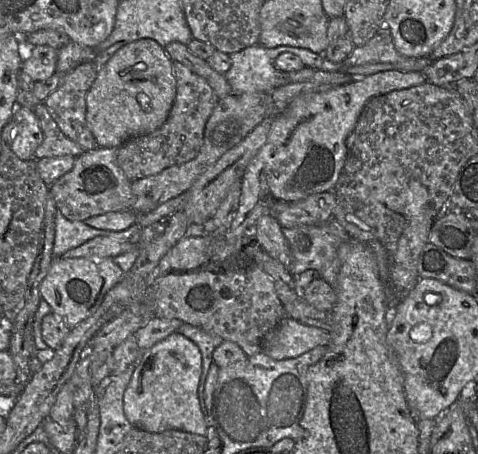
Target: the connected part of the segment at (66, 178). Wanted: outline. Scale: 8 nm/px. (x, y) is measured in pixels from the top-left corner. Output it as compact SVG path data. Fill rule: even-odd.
M99 147L76 157L73 168L49 186L57 209L70 221L86 219L109 212L132 211L133 193L130 181L117 163L117 148Z

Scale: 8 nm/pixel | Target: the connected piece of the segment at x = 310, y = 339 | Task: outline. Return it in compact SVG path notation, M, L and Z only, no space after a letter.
M285 316L264 339L262 352L275 360L298 357L319 346L328 345L330 332L308 326Z

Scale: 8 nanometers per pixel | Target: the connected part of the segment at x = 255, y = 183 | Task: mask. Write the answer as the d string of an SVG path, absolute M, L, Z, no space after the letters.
M388 70L357 78L327 91L307 92L294 98L282 112L274 116L265 144L245 168L241 180L239 207L232 225L225 234L226 241L235 243L251 234L258 219L263 215L275 217L288 205L311 194L334 191L346 160L346 140L366 103L373 97L418 86L426 81L424 74L420 72Z

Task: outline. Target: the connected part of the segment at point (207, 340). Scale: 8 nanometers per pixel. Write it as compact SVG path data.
M184 323L179 328L179 333L193 341L199 348L202 355L202 374L198 387L200 406L203 409L203 398L205 398L205 383L213 360L214 350L224 342L218 335L204 331L201 328Z

